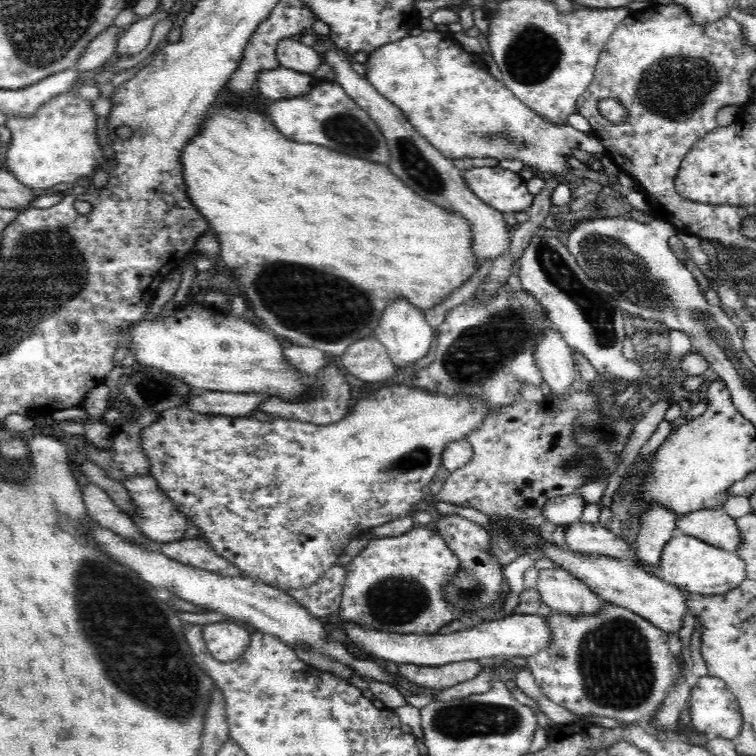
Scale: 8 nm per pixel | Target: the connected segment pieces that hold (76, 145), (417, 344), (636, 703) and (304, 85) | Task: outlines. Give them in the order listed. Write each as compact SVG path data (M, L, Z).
M76 88L66 91L61 95L53 96L52 99L47 100L33 115L16 117L12 115L6 116L5 126L9 128L11 131L11 141L8 143L8 152L6 152L6 162L4 162L4 166L9 170L24 186L29 186L32 190L50 190L56 184L60 184L61 182L69 183L70 186L81 182L83 179L89 179L91 174L100 166L100 164L104 164L109 160L104 157L101 151L100 143L101 140L96 139L98 137L97 128L96 128L96 119L98 116L92 111L91 107L92 101L86 101L85 99L81 99L76 94Z
M393 300L382 311L378 328L372 336L387 349L389 358L396 367L414 367L414 363L431 355L435 345L436 330L426 321L425 312L408 300Z
M606 602L600 612L592 616L570 616L553 611L548 619L553 629L550 646L542 652L527 658L535 682L552 702L564 706L581 718L606 716L628 724L642 722L653 715L661 706L674 678L670 673L670 664L677 660L681 652L682 639L677 634L666 633L628 608Z
M279 67L260 72L255 86L265 98L280 100L302 96L318 83L310 73L302 73L290 68Z

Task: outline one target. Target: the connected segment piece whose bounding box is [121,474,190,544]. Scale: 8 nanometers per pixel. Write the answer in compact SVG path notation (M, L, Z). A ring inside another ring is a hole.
M148 475L126 477L121 484L128 490L128 495L132 497L135 511L131 514L131 519L138 526L142 534L150 540L160 541L162 544L171 543L184 538L184 532L189 527L189 521L185 513L177 508L173 500L168 499L162 489L158 489L158 481Z

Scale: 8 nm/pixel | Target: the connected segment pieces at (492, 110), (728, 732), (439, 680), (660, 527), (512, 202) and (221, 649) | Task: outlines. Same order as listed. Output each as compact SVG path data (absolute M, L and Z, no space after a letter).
M425 30L417 36L408 35L395 43L383 44L364 56L363 61L367 67L365 77L376 87L378 93L394 103L417 132L446 158L519 160L524 167L562 177L570 174L566 158L570 158L576 150L596 154L600 149L596 136L574 128L567 120L565 123L548 121L528 108L506 88L502 80L496 79L488 69L482 68L473 54L464 51L449 34Z
M701 676L690 692L688 706L694 728L709 737L734 740L742 730L738 699L718 677Z
M462 660L440 666L424 666L412 663L397 664L397 676L434 690L448 688L465 680L476 678L482 667L477 660Z
M650 504L640 515L641 528L637 534L637 564L659 566L662 550L671 537L677 533L676 522L679 516L663 504Z
M473 167L464 170L468 188L486 204L500 212L525 211L533 205L534 196L519 175L496 167Z
M234 620L203 626L203 637L209 653L222 662L238 660L251 643L249 628Z

